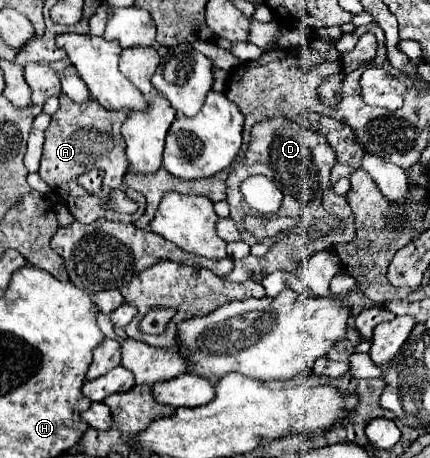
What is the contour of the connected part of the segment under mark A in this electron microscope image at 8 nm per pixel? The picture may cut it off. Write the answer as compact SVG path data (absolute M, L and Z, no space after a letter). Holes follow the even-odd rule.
M61 94L61 106L51 116L51 124L45 134L43 144L43 156L41 156L41 168L39 176L51 186L51 190L61 196L61 200L67 204L75 220L83 224L91 224L99 218L107 220L119 220L119 222L135 222L145 212L145 202L137 202L139 210L135 214L117 214L117 212L99 212L99 202L103 202L111 190L121 188L125 190L123 176L129 170L129 160L125 156L125 140L121 136L121 124L127 118L125 110L107 110L97 104L97 100L87 100L85 104L77 104ZM89 170L103 170L103 192L101 194L89 194L85 188L79 186L77 178Z

